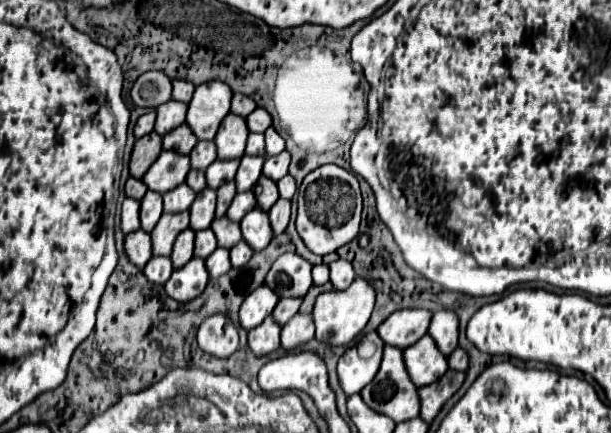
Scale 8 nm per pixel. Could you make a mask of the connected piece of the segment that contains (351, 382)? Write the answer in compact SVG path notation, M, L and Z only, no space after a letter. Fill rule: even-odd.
M371 331L365 335L365 339L373 341L377 345L377 351L371 359L361 359L357 355L357 349L351 347L345 351L345 355L339 359L339 365L337 365L337 373L339 373L339 381L341 381L341 387L347 395L355 395L359 393L367 383L373 381L375 373L379 371L381 367L381 357L383 357L383 339L379 337L377 331Z

